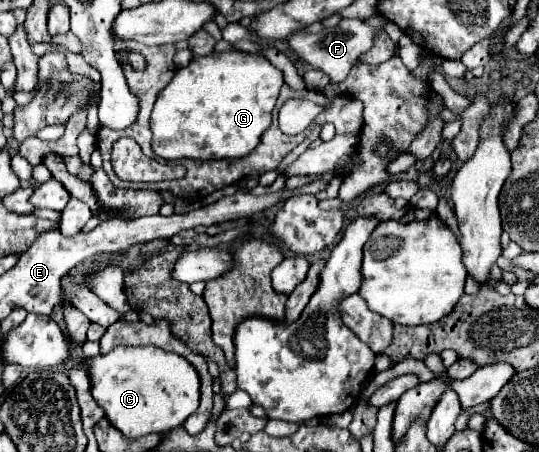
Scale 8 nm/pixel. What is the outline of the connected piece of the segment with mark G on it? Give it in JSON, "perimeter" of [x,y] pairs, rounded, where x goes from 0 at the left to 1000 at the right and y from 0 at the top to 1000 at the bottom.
{"perimeter":[[[412,113],[382,126],[364,126],[349,148],[330,153],[327,170],[304,192],[289,219],[282,246],[282,330],[293,347],[308,356],[323,352],[438,352],[460,343],[482,316],[486,294],[497,285],[505,268],[505,241],[512,232],[519,192],[523,192],[523,157],[512,153],[494,126],[445,117],[445,113]]]}

